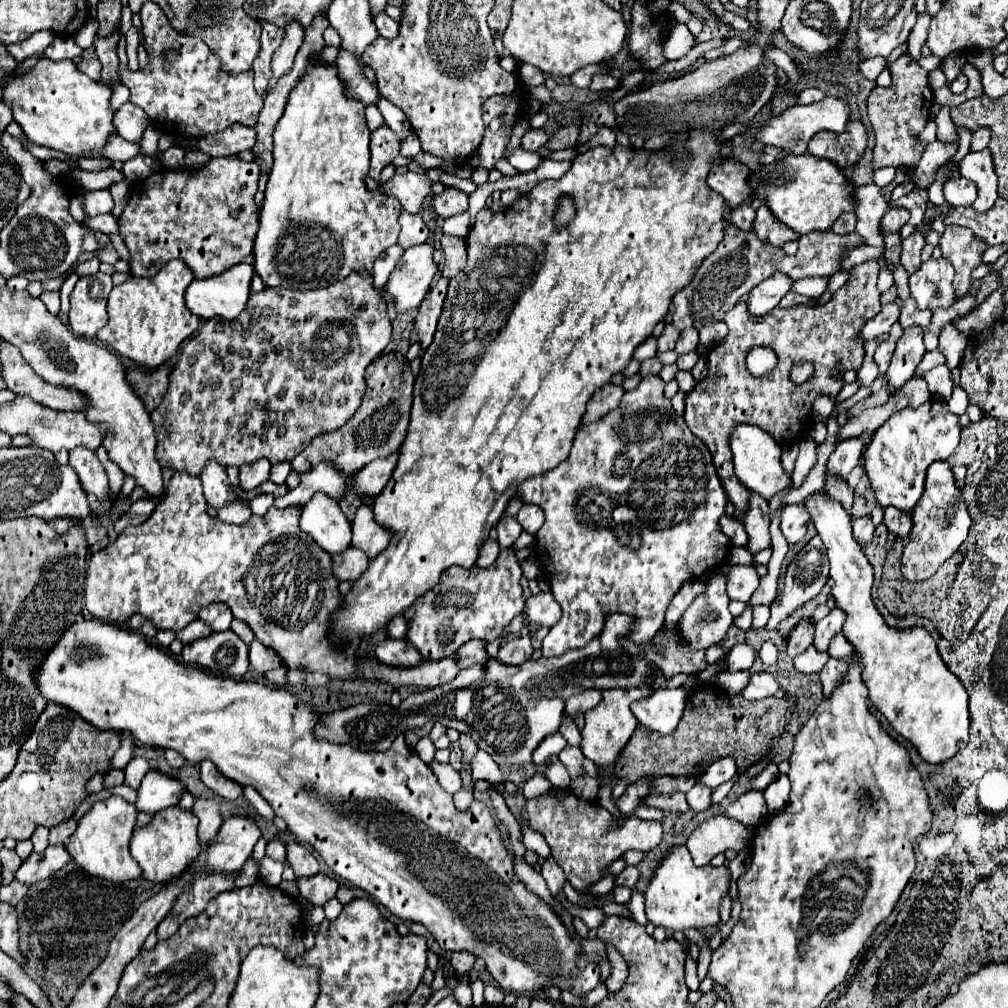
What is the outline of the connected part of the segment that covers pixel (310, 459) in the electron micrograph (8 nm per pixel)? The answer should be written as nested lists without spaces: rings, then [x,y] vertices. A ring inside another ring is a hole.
[[[390,351],[378,359],[374,359],[366,369],[366,395],[352,419],[344,423],[336,433],[318,435],[308,443],[308,447],[292,459],[292,469],[298,473],[306,473],[322,461],[332,463],[342,477],[352,477],[358,469],[368,465],[374,459],[388,457],[400,449],[406,439],[406,427],[410,419],[412,405],[412,385],[414,375],[406,357],[398,351]]]

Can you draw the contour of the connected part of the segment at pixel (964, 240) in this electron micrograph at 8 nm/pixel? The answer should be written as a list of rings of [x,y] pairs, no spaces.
[[[950,225],[946,227],[942,239],[940,239],[942,257],[948,259],[954,265],[954,293],[964,295],[968,291],[970,275],[972,271],[982,265],[982,255],[988,249],[988,243],[984,239],[978,239],[972,235],[968,227]]]

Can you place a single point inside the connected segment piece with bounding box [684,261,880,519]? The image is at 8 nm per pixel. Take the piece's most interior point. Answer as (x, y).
(825, 336)

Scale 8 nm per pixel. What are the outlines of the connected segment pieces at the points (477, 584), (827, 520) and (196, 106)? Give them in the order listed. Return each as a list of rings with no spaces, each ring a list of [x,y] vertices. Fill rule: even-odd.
[[[512,549],[500,551],[496,563],[488,569],[450,567],[442,573],[436,587],[416,599],[404,613],[408,619],[406,639],[420,651],[424,659],[452,657],[458,647],[470,639],[496,641],[510,621],[526,607],[526,597],[520,587],[522,569]]]
[[[814,491],[806,497],[804,509],[812,517],[828,551],[830,577],[834,579],[832,593],[836,603],[846,611],[842,633],[862,657],[862,679],[868,687],[868,699],[918,749],[924,761],[936,765],[954,757],[958,743],[968,739],[968,693],[964,685],[946,667],[934,639],[924,627],[896,629],[886,625],[870,597],[872,565],[852,537],[852,515],[842,503],[826,491]]]
[[[144,3],[140,17],[144,43],[152,61],[138,71],[120,67],[122,83],[130,89],[132,105],[142,107],[152,121],[160,123],[164,133],[176,137],[216,133],[234,123],[250,127],[256,123],[264,97],[256,95],[252,71],[236,77],[224,75],[220,71],[220,61],[208,51],[208,45],[200,37],[186,37],[172,29],[168,17],[164,17],[164,11],[156,3]],[[162,53],[168,53],[168,63],[162,61]]]

